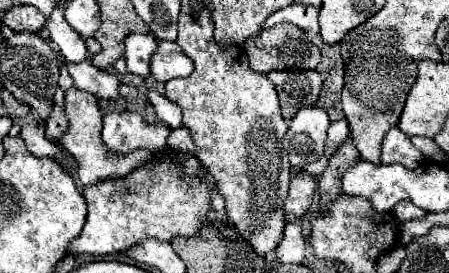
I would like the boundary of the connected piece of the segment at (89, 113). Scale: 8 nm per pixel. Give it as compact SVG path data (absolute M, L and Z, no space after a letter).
M72 86L66 92L64 106L66 106L66 116L68 116L70 128L62 136L60 142L62 142L62 148L68 150L80 164L80 182L82 184L94 184L104 178L120 178L122 174L128 174L134 168L142 166L144 162L152 160L152 152L148 152L148 150L140 150L140 154L120 154L120 156L110 154L108 146L104 146L104 142L102 142L102 110L100 110L98 98L94 94L86 94L84 90L78 90Z

